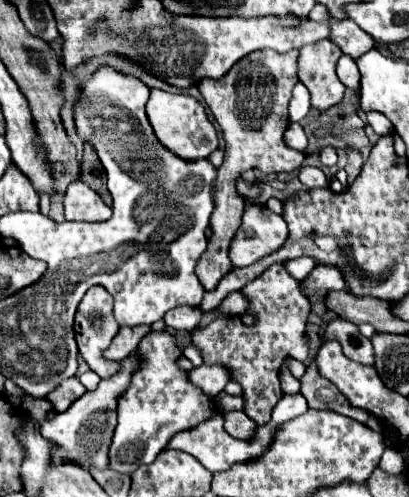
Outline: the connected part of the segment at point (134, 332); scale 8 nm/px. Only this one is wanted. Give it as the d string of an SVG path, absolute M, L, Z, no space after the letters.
M122 326L116 338L112 340L110 348L104 352L104 358L108 360L124 360L128 354L132 354L138 346L138 342L150 332L150 326Z

